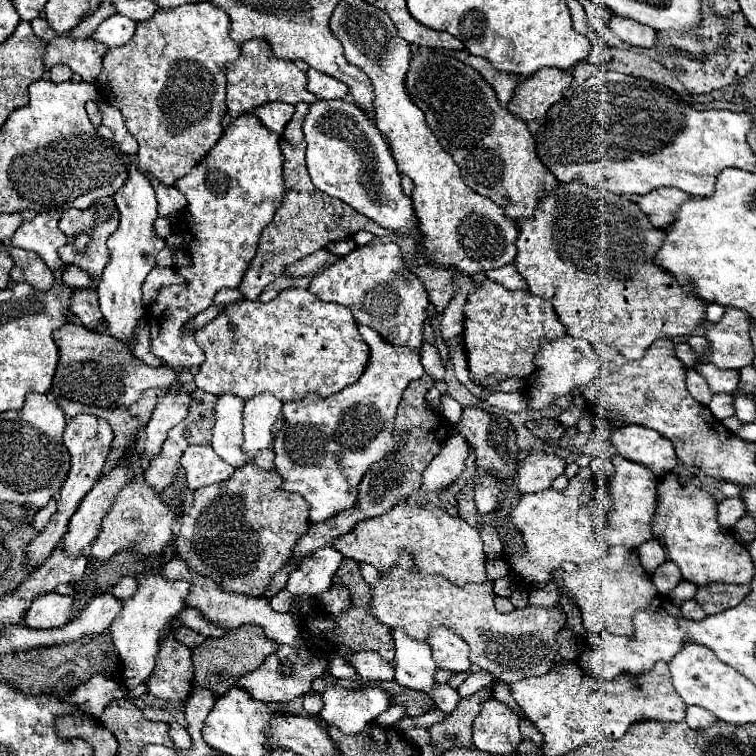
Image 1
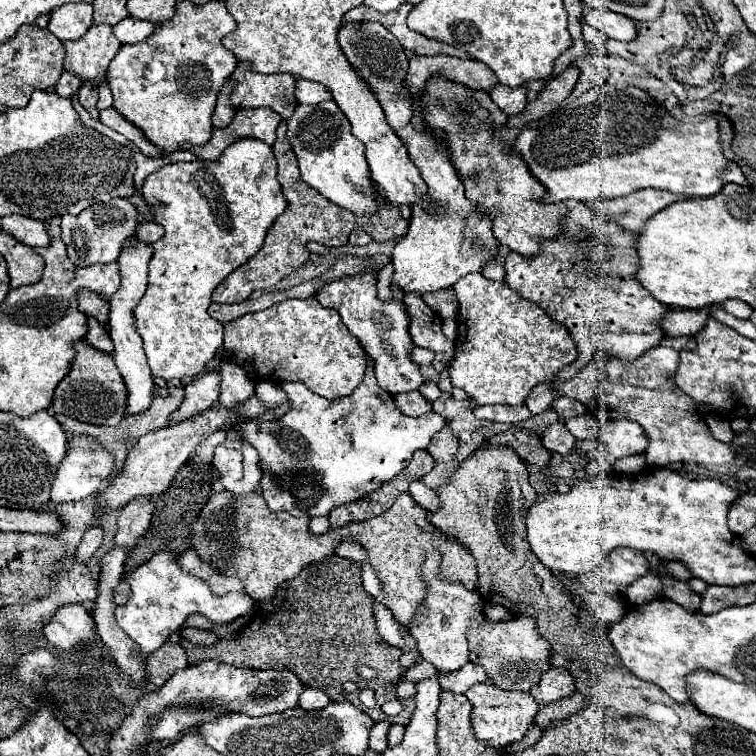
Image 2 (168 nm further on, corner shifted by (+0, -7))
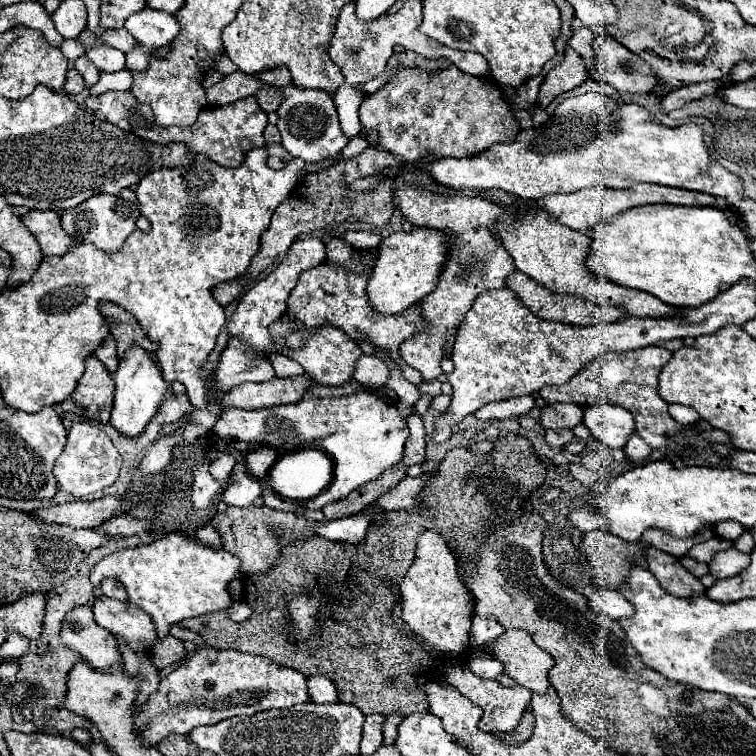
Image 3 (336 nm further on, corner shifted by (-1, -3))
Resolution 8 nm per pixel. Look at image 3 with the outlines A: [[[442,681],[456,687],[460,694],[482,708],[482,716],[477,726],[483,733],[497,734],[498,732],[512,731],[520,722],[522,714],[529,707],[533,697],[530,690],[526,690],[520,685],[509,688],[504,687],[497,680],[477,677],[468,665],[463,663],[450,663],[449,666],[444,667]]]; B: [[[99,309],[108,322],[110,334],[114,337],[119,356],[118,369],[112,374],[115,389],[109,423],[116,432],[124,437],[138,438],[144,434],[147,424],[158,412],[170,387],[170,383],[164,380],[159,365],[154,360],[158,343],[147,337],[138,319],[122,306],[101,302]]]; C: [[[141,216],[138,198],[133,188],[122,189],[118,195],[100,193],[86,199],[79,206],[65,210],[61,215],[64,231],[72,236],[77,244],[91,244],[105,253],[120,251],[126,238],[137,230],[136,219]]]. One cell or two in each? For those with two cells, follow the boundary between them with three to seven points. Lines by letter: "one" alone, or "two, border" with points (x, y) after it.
A: one
B: two, border (119, 358), (127, 349), (135, 345), (139, 346), (153, 359)
C: one

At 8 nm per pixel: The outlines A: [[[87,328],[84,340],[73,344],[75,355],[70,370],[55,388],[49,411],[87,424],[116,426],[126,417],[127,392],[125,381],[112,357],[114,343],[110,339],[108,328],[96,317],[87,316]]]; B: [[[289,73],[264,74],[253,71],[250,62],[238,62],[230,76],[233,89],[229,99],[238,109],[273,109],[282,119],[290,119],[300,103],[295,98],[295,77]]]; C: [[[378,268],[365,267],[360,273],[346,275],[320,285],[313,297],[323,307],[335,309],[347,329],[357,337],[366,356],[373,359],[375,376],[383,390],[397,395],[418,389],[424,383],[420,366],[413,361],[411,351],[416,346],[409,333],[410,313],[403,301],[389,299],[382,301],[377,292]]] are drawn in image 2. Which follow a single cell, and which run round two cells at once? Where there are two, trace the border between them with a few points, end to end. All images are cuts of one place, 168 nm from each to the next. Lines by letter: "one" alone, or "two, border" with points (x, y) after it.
A: two, border (83, 340), (96, 348), (111, 353)
B: one
C: one

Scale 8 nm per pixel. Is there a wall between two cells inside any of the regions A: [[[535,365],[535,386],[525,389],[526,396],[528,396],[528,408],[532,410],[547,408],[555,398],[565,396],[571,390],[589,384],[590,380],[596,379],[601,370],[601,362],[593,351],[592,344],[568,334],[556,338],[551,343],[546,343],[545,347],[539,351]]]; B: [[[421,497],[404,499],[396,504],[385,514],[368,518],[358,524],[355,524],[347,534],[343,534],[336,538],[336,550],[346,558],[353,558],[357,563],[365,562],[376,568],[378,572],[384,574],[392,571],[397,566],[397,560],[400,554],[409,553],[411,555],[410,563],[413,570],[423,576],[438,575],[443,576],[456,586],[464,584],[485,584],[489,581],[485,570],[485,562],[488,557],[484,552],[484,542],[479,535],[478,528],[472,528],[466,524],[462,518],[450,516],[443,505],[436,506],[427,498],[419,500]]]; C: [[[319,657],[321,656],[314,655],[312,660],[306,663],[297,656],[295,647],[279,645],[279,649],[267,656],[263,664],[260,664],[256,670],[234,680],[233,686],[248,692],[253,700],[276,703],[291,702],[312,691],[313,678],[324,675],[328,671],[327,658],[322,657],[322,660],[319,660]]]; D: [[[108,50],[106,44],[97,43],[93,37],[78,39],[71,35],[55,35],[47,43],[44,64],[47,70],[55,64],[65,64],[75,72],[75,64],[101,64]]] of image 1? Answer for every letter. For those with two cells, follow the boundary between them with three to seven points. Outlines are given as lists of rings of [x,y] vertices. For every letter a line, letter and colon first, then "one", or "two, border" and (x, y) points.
A: one
B: one
C: one
D: one

